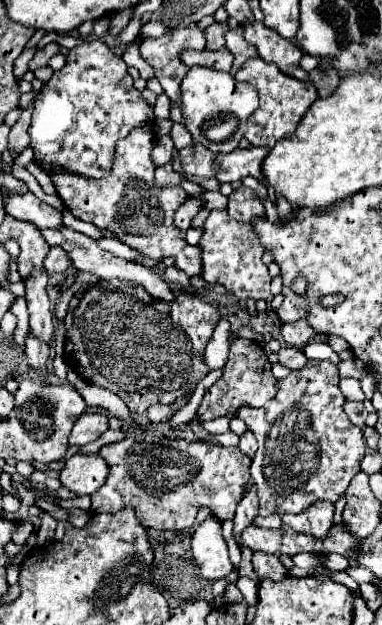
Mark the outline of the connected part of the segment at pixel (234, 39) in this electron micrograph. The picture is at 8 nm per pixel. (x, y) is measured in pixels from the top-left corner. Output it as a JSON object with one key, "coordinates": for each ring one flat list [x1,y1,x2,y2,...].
{"coordinates":[[236,28,236,30,228,30,226,34,226,48,232,52,234,56,234,64,232,64,232,74,236,74,236,70,252,56,256,56,256,46,248,44,244,38,244,30]]}

